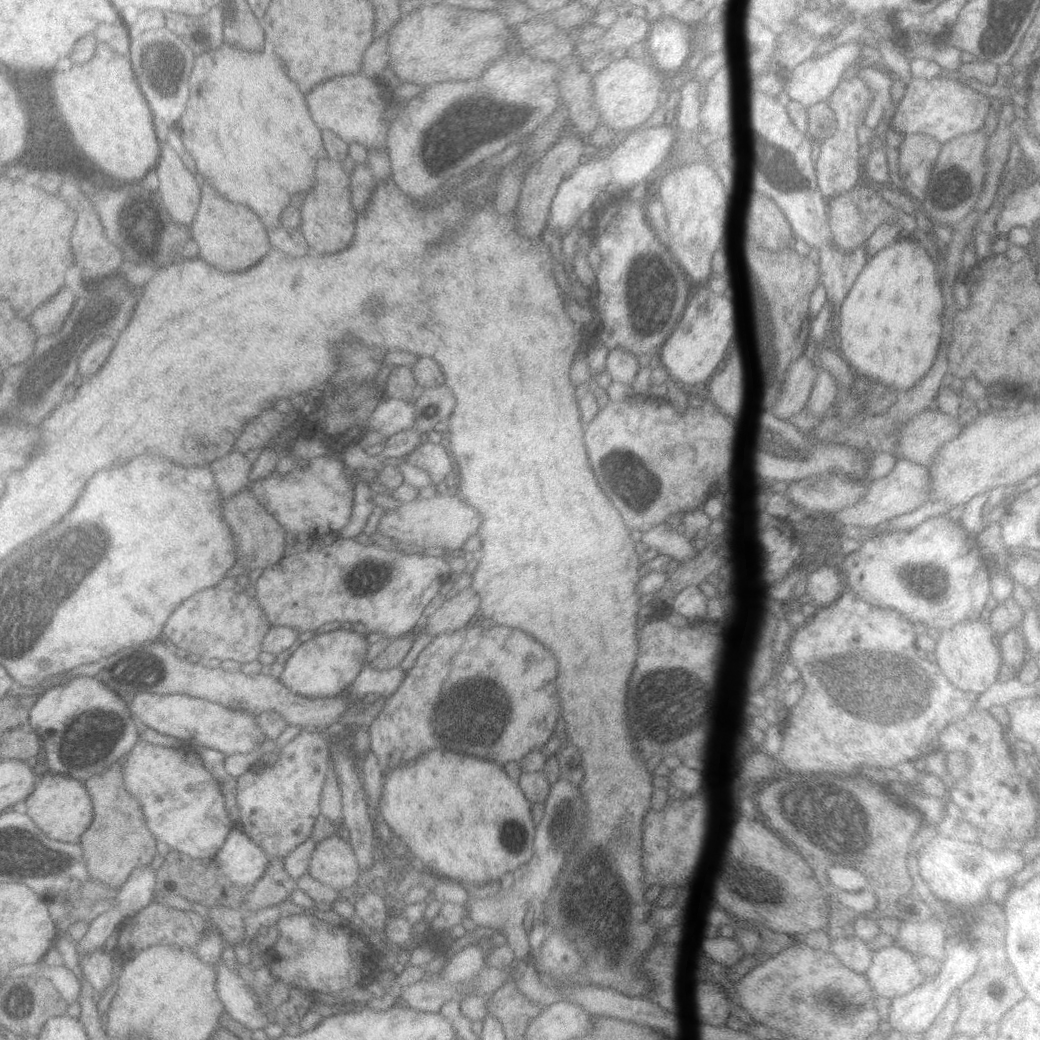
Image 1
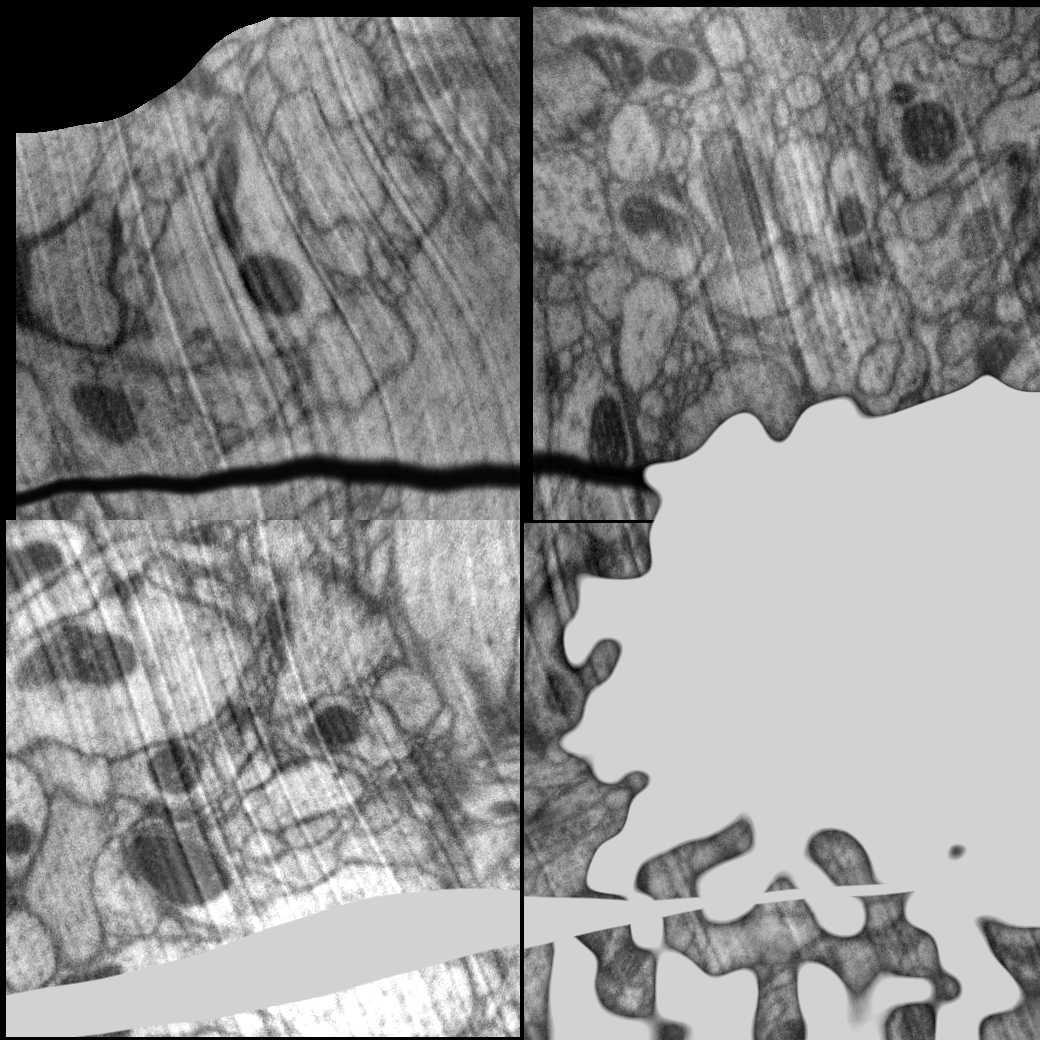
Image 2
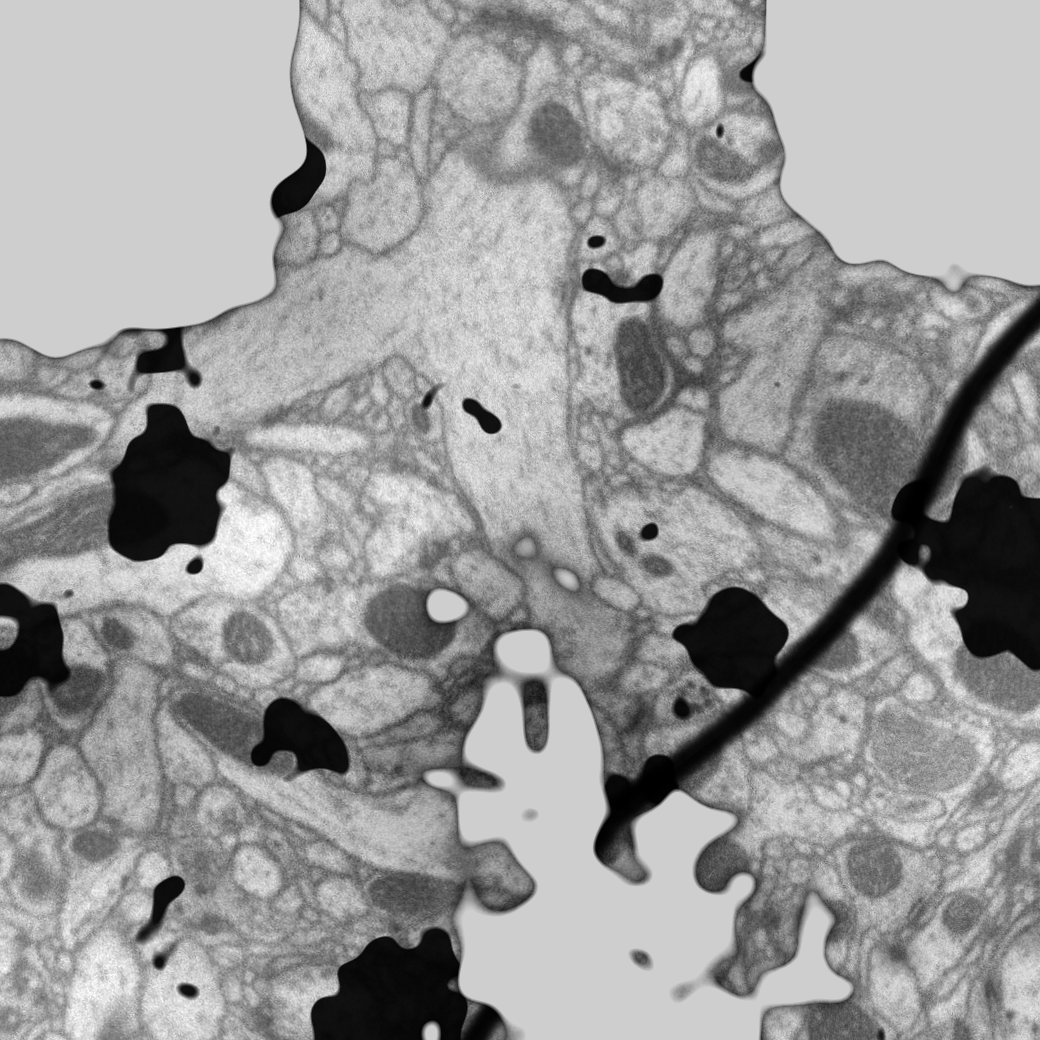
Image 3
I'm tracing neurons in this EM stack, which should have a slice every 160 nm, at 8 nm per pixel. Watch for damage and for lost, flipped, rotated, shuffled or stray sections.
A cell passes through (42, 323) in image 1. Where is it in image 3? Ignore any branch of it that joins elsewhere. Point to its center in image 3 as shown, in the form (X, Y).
(123, 341)

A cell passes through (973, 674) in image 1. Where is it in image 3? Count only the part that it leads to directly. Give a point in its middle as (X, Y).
(1024, 764)

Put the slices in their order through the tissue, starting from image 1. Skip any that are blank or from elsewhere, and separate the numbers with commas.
1, 3, 2

